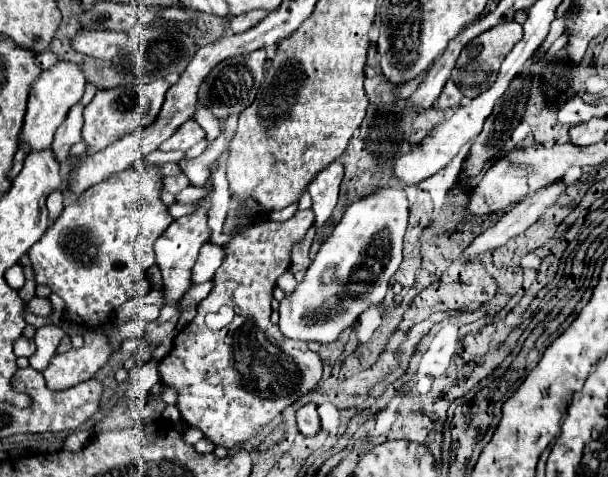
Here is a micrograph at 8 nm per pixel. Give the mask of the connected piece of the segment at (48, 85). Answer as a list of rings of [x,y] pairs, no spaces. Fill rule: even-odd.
[[[57,62],[49,70],[41,72],[41,76],[33,82],[29,92],[27,114],[23,118],[23,128],[19,132],[19,146],[27,148],[27,152],[41,152],[47,150],[53,142],[53,134],[57,126],[65,120],[69,108],[81,100],[85,92],[85,76],[79,66],[71,62]]]

